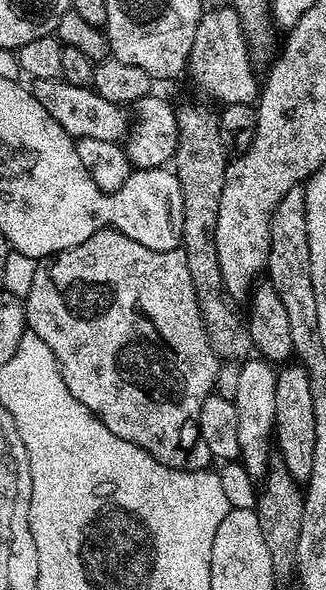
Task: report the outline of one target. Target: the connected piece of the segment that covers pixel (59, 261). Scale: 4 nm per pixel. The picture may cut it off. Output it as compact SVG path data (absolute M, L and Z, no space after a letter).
M100 228L86 242L74 246L54 256L45 256L37 263L34 270L34 282L30 285L30 294L24 300L24 319L27 327L54 354L60 367L62 378L66 382L66 390L93 412L110 430L110 434L118 434L118 438L126 438L126 442L134 442L142 450L146 450L158 462L167 468L181 468L187 472L203 472L213 463L214 457L206 442L200 440L200 411L202 402L213 395L216 375L222 368L222 361L210 350L210 342L206 338L206 330L202 326L202 318L198 310L198 302L194 294L194 282L190 282L190 270L186 267L186 254L183 247L159 252L150 250L150 246L142 246L142 242L134 242L134 238L126 238L117 228Z

